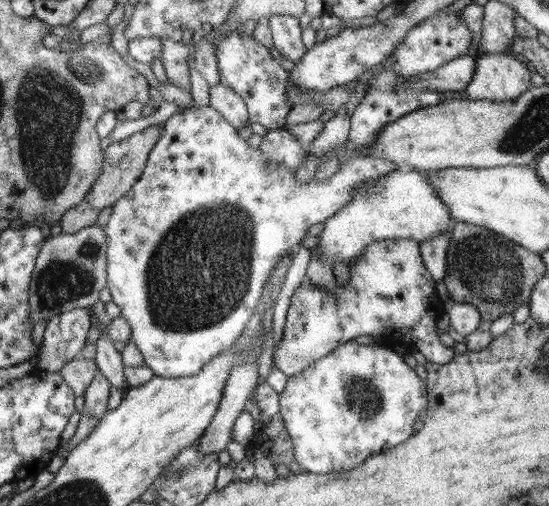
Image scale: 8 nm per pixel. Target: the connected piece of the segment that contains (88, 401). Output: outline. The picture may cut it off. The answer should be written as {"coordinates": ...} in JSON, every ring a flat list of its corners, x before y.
{"coordinates":[[98,371,83,395,84,408,80,411,77,431,69,441,63,442,58,453,68,454,78,443,81,443,82,439,85,439,85,436,89,436,89,433,96,429,102,415,108,410,107,399,110,397,110,387,109,380]]}

